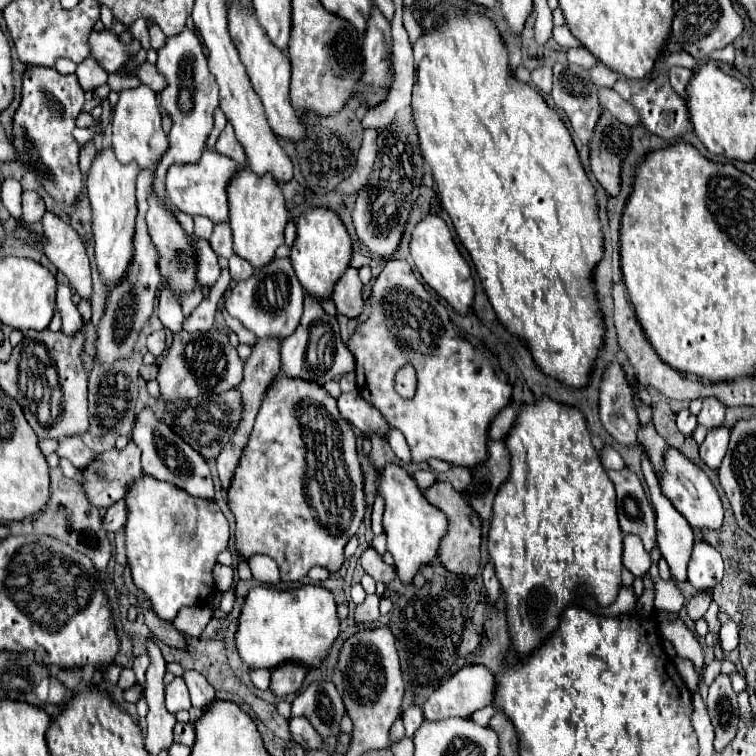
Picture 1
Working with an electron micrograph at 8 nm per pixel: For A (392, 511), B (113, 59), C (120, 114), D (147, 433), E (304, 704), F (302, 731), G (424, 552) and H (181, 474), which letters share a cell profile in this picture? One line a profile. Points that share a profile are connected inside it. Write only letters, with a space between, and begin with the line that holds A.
A G
B
C
D H
E
F

